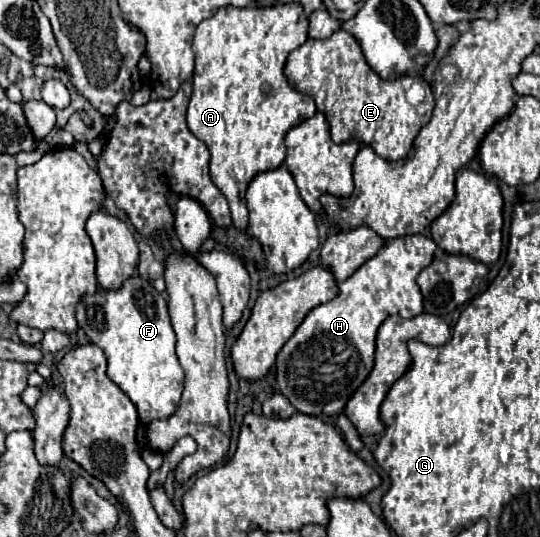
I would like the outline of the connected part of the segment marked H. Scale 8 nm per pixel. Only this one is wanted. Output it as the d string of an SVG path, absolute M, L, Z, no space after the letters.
M412 235L388 241L372 259L368 259L352 277L338 285L340 293L318 307L314 307L296 333L286 341L276 359L276 389L284 393L296 411L306 415L326 415L334 417L342 413L350 395L360 387L374 367L374 339L380 323L388 315L400 315L404 319L422 313L422 293L416 283L420 271L428 267L434 259L436 243L424 235Z

